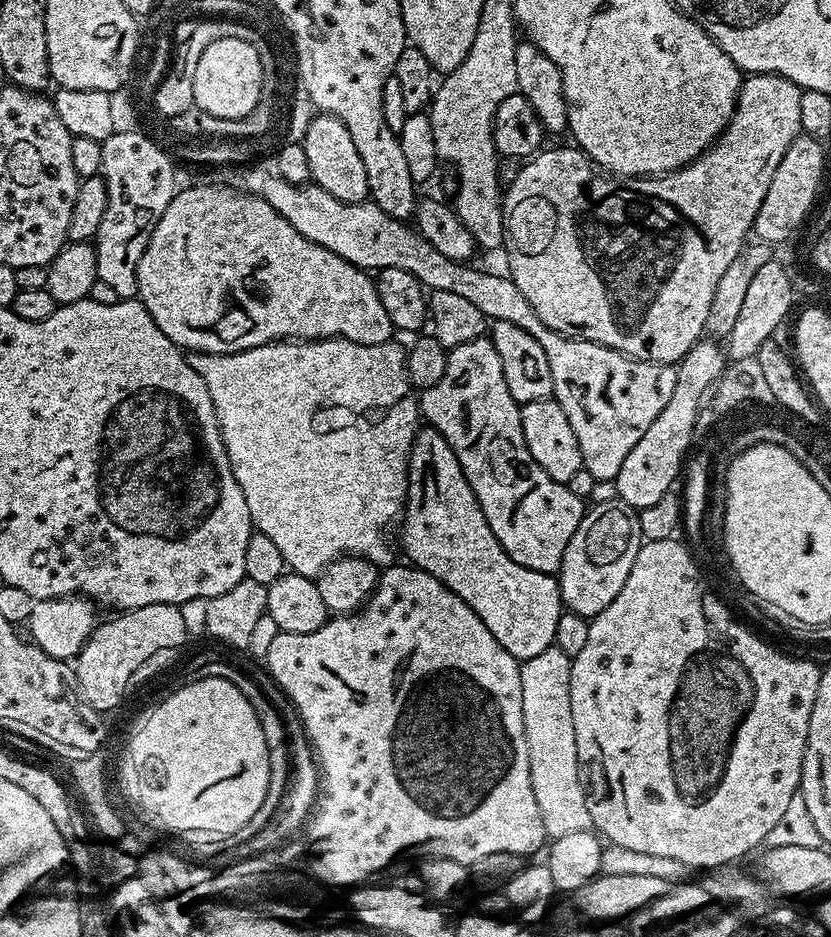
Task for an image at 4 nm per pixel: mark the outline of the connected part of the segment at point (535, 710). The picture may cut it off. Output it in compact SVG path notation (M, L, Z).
M555 654L549 655L546 662L538 664L529 664L523 669L524 674L524 701L522 702L522 724L525 726L526 749L530 754L530 778L534 786L534 798L538 798L538 810L542 810L542 826L544 827L545 837L555 838L562 834L574 834L577 830L583 832L592 828L592 819L590 818L590 810L586 806L585 785L582 783L580 774L580 763L578 762L578 750L572 748L572 739L570 738L570 714L566 710L566 682L568 681L568 666L560 656Z

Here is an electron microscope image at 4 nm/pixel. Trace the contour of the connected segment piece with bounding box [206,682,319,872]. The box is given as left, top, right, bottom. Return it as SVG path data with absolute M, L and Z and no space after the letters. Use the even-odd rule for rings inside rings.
M267 682L261 685L263 693L266 694L268 700L276 708L281 718L284 732L288 734L286 742L289 749L289 757L291 759L291 773L289 782L283 792L274 814L270 816L270 820L259 830L254 836L251 836L245 842L230 848L225 852L218 852L207 857L208 864L212 868L211 871L225 871L226 869L235 867L236 862L246 860L256 854L262 854L270 850L279 849L281 844L285 844L292 837L295 837L299 829L300 831L307 825L308 817L310 817L316 803L316 795L319 792L319 767L312 754L312 748L309 746L308 736L305 734L304 724L300 720L300 716L296 712L296 708L292 704L292 700L275 682Z

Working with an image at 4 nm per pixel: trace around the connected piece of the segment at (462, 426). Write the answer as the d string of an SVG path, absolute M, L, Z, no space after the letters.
M482 346L449 353L443 362L438 382L424 394L423 400L424 408L428 411L427 419L441 428L446 438L450 438L450 446L454 446L454 454L458 454L458 462L462 470L466 470L478 494L478 502L482 502L482 510L488 515L492 529L504 543L510 558L514 558L514 562L518 562L518 566L525 568L531 576L555 577L558 558L562 558L566 542L578 534L578 526L584 521L586 508L581 501L570 498L567 487L550 482L550 478L538 474L538 470L526 458L520 444L517 409L502 390L501 375L491 353Z

